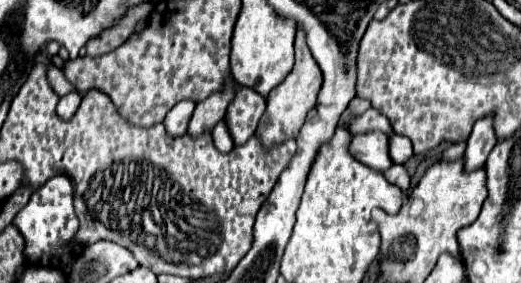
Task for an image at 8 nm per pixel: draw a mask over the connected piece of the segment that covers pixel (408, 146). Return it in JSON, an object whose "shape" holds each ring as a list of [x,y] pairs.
{"shape":[[[390,133],[388,147],[390,147],[390,159],[394,163],[406,163],[412,157],[412,143],[406,137]]]}

